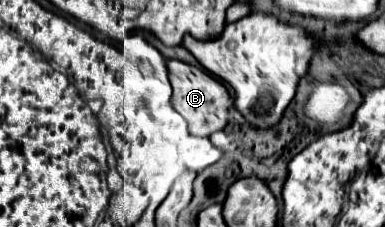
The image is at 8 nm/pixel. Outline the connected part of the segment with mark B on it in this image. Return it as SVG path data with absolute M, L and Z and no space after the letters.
M167 60L167 68L169 68L169 82L173 86L173 108L187 120L189 132L193 136L209 136L217 130L223 130L229 120L227 114L233 108L231 104L233 100L227 88L209 74L205 74L203 70L189 66L181 60Z

